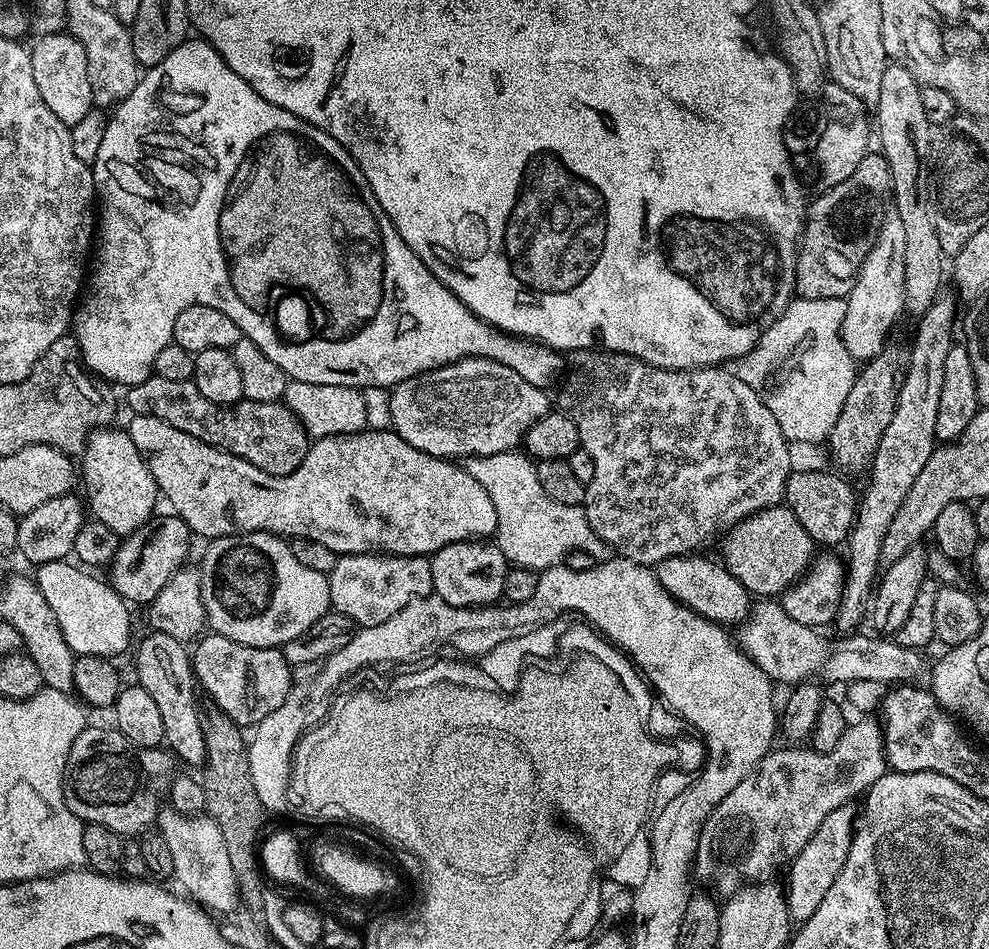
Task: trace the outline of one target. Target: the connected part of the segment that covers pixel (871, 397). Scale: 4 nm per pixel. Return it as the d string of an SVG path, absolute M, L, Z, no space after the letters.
M888 346L857 371L854 386L850 386L850 394L846 394L846 406L842 406L842 414L838 414L838 422L834 422L832 433L826 441L826 448L832 451L832 460L837 464L837 469L867 469L871 465L878 442L886 426L890 426L890 418L894 418L896 413L896 395L900 392L905 367L905 349Z

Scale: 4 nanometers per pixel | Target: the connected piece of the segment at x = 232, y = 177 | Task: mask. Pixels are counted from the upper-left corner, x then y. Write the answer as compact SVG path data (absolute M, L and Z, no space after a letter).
M203 38L185 40L173 52L166 54L162 62L158 62L141 75L134 90L126 99L115 105L114 111L109 115L106 135L102 137L102 147L98 149L98 158L90 167L98 197L98 235L94 240L94 263L90 268L90 279L74 312L74 335L85 369L101 381L113 380L116 384L131 386L153 375L154 358L158 358L162 346L172 343L174 318L178 318L178 314L182 314L186 306L195 304L214 306L214 310L222 310L222 314L226 314L226 318L232 319L234 326L238 326L243 339L254 342L254 346L258 346L258 350L262 350L262 354L266 354L270 362L282 366L289 381L352 387L359 390L388 390L401 384L406 378L414 378L423 372L453 364L454 361L464 360L467 356L482 356L488 360L502 362L502 366L510 366L510 370L522 374L526 382L543 389L549 387L552 376L561 375L561 353L554 348L546 348L543 344L519 336L510 336L507 332L501 332L499 328L493 328L486 321L479 320L424 265L422 258L418 258L418 254L414 254L414 250L410 250L410 246L402 242L394 222L390 222L386 210L382 210L378 198L374 198L362 170L356 165L356 160L339 142L330 138L330 134L315 128L313 124L290 114L290 110L282 110L282 106L266 102L266 98L262 98L262 94L258 94L258 90L254 90L254 86L250 86L246 78L234 74L234 70L226 66L214 46L210 46Z

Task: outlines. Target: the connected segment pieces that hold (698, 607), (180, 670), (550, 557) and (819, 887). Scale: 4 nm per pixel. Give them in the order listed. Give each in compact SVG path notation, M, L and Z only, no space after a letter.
M689 554L686 556L671 556L654 566L658 582L673 596L679 604L684 604L692 612L702 618L714 621L721 626L739 625L740 621L748 619L750 611L750 593L728 573L723 563L707 560L704 554Z
M149 631L136 654L135 679L154 698L158 711L162 713L162 726L167 747L188 764L203 765L204 739L202 738L201 709L196 709L198 685L194 679L190 652L181 641L170 638L170 634Z
M513 450L489 456L469 456L466 467L470 478L486 486L490 494L490 502L494 502L494 510L498 514L494 543L509 565L537 570L554 568L567 557L569 552L585 552L598 562L613 559L611 546L602 538L598 538L598 534L594 534L581 505L566 506L562 502L554 502L554 498L550 498L550 494L542 490L542 482L538 482L536 464L523 451Z
M846 803L838 810L830 810L826 818L822 818L822 826L814 830L810 842L792 857L786 879L786 895L788 898L788 915L793 921L803 922L808 920L822 906L822 898L826 898L826 893L830 891L830 886L834 886L834 878L838 878L838 870L846 862L846 854L850 854L850 842L854 825L858 820L857 809L851 803Z

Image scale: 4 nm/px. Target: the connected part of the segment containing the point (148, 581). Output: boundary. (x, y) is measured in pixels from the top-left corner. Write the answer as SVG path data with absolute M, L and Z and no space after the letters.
M167 514L157 515L148 521L147 525L134 530L120 541L118 554L113 558L110 571L110 583L123 600L129 605L141 604L147 606L172 580L179 568L185 567L188 551L192 548L194 533L181 516Z

